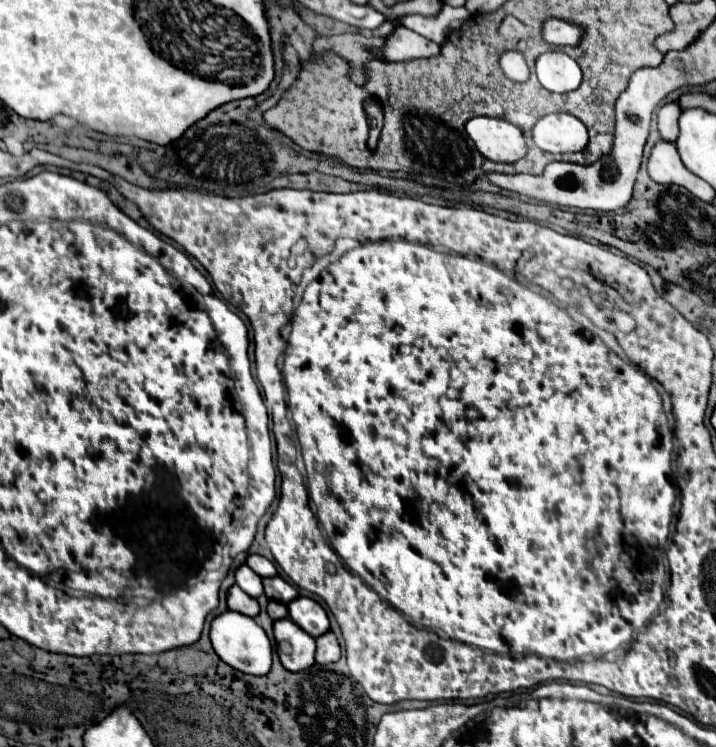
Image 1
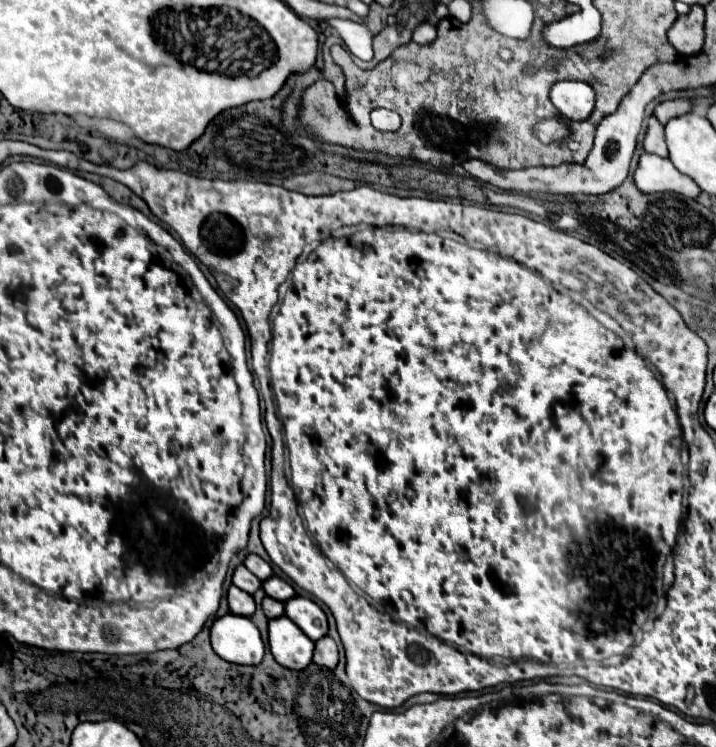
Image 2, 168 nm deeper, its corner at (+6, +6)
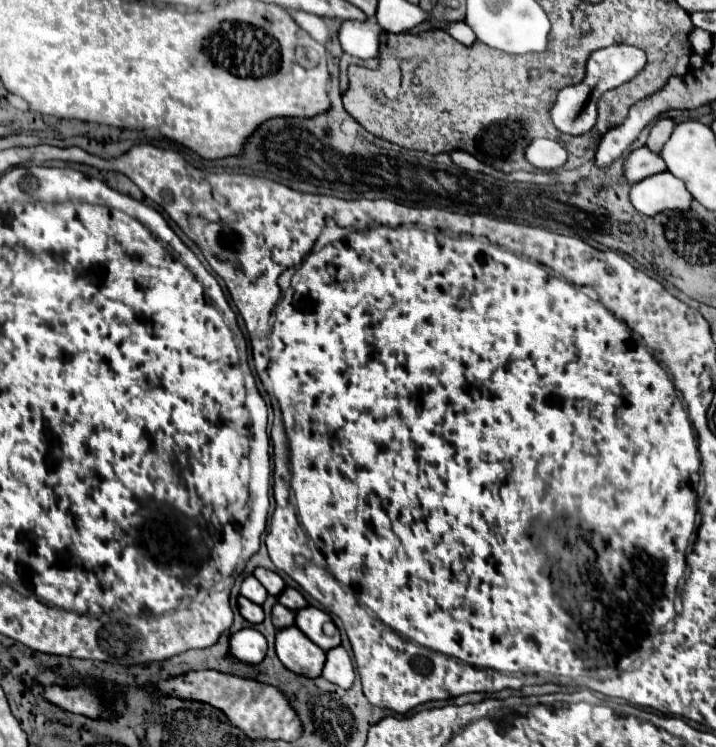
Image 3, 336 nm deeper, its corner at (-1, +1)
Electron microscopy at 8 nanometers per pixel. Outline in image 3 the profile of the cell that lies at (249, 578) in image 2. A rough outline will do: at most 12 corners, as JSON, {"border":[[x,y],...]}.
{"border":[[254,575],[244,579],[240,593],[256,605],[268,597]]}

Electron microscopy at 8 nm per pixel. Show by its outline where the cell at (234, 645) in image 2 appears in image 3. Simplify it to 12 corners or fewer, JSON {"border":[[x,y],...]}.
{"border":[[256,629],[232,635],[230,651],[246,663],[260,663],[266,637]]}

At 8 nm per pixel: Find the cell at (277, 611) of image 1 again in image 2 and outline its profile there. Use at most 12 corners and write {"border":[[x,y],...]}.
{"border":[[263,598],[267,618],[283,616],[285,608],[279,600]]}

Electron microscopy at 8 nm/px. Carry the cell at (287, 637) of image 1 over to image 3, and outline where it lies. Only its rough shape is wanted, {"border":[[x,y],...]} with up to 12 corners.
{"border":[[294,625],[276,633],[286,669],[320,677],[326,653]]}

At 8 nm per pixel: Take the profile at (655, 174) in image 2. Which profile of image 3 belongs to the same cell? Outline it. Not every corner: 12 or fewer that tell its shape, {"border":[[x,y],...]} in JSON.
{"border":[[672,173],[630,189],[630,203],[648,217],[688,211],[692,195]]}

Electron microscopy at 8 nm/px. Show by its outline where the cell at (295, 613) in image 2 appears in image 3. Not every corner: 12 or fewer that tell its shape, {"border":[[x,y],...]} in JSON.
{"border":[[316,607],[296,611],[296,627],[318,647],[340,645],[330,615]]}

